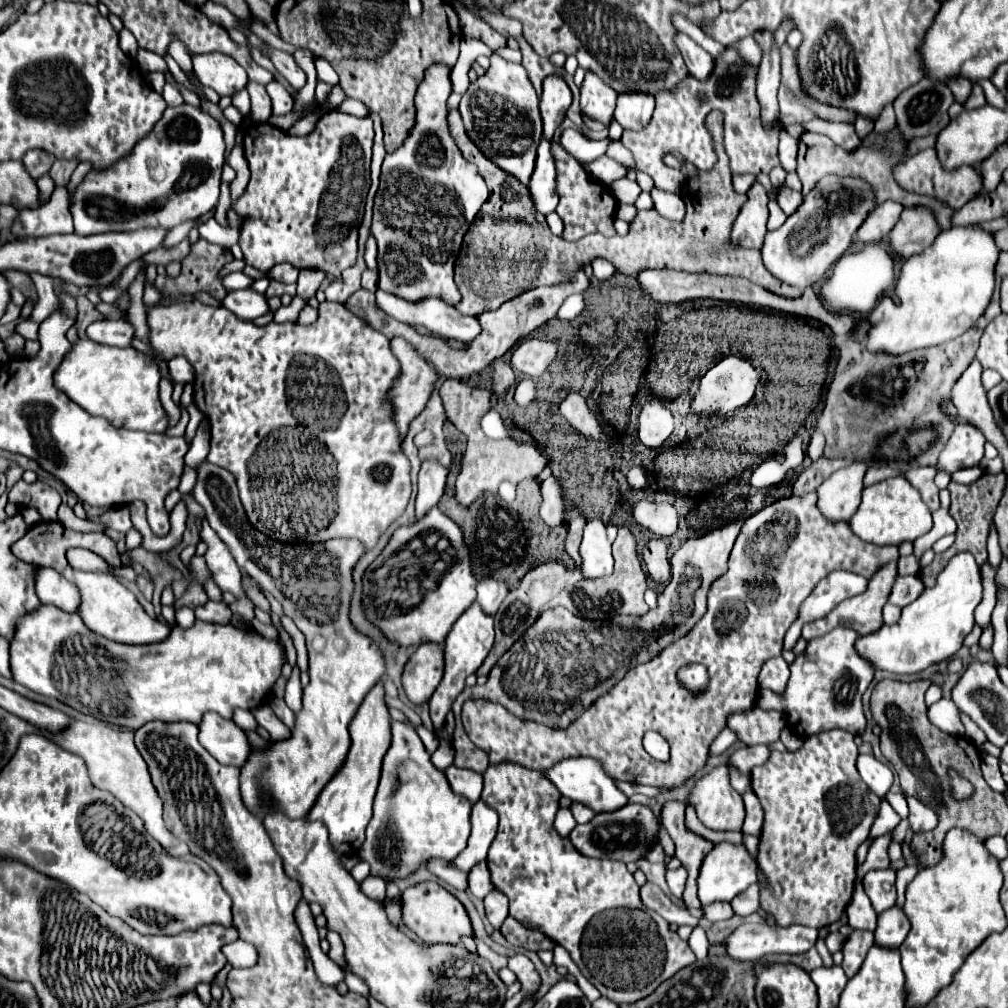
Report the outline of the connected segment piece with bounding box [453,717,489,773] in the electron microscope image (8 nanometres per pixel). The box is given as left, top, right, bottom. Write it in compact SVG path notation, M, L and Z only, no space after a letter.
M457 717L457 727L453 733L453 749L455 749L455 765L457 767L467 767L473 769L477 773L483 773L489 765L489 757L485 751L481 751L479 747L475 747L463 733L461 725L459 725L459 717Z

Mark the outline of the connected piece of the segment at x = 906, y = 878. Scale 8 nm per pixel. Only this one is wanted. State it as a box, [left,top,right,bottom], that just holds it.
[895,865,919,908]

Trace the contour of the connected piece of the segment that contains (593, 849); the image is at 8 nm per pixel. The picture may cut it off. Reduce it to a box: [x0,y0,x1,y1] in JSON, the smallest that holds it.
[575,803,657,863]

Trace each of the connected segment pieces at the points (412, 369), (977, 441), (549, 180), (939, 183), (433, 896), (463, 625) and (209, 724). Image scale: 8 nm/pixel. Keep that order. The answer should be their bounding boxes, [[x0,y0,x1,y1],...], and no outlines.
[[387,339,437,441],[935,421,985,473],[527,141,557,215],[895,149,981,209],[401,881,475,945],[429,603,493,727],[199,713,251,767]]

